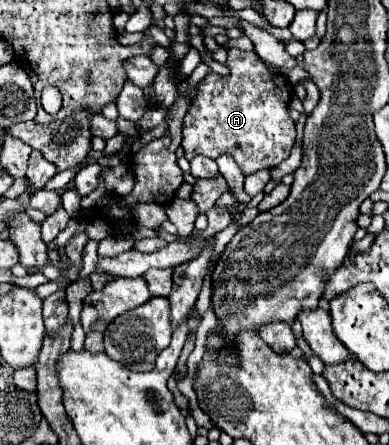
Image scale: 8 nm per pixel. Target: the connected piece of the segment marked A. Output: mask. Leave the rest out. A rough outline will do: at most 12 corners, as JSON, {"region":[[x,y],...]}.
{"region":[[228,50],[182,122],[184,154],[242,174],[290,156],[292,84]]}

